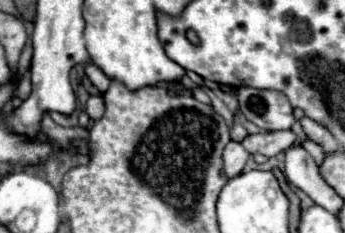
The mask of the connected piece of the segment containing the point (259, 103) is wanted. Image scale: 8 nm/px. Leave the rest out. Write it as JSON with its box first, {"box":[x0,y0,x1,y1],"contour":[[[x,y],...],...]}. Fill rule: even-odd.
{"box":[238,88,296,130],"contour":[[[238,88],[242,114],[262,130],[290,130],[296,122],[288,98],[278,90]]]}

